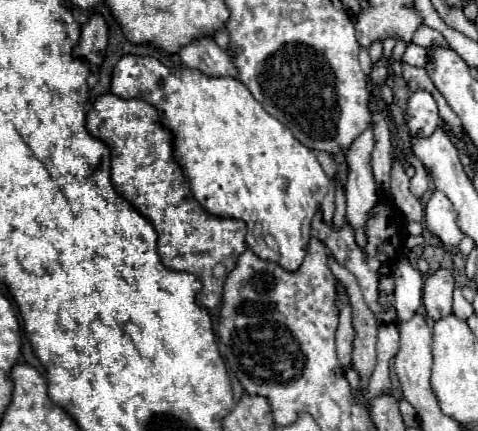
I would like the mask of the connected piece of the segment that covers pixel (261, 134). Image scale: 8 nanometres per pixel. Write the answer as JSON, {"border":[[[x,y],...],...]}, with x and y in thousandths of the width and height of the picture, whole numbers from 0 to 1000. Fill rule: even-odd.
{"border":[[[262,128],[236,160],[232,216],[257,230],[299,230],[333,253],[345,295],[366,313],[366,364],[400,425],[408,462],[433,494],[508,508],[517,517],[517,568],[546,601],[584,610],[605,633],[630,619],[659,494],[672,490],[676,517],[697,517],[701,429],[672,392],[659,355],[630,336],[592,285],[567,271],[500,183],[429,179],[404,160],[349,160],[324,132]]]}

